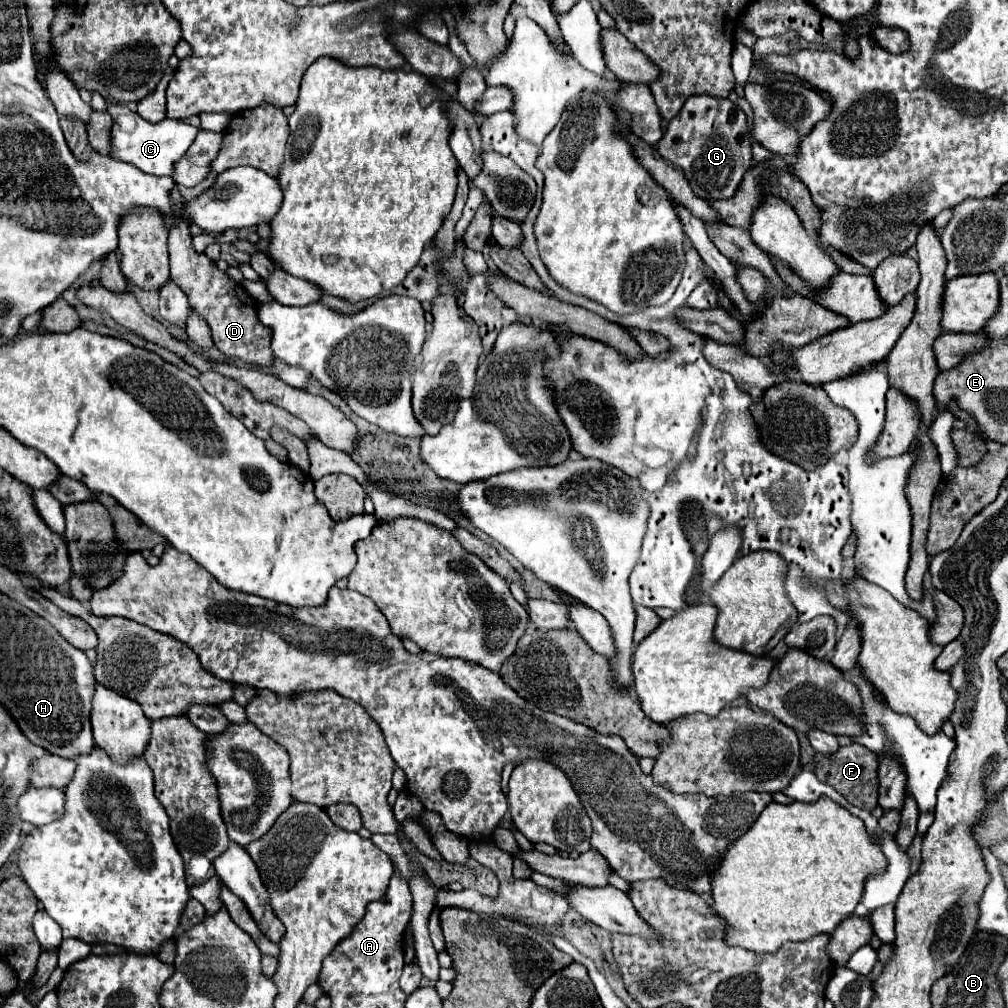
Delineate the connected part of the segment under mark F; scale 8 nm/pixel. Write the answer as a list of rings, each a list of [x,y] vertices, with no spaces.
[[[849,742],[849,744],[843,744],[837,752],[823,756],[819,762],[815,762],[813,772],[821,782],[833,786],[839,794],[843,794],[849,800],[849,804],[871,812],[877,806],[877,790],[879,790],[877,768],[879,768],[879,758],[875,758],[875,754],[871,754],[869,750],[863,750],[863,746],[855,742]]]

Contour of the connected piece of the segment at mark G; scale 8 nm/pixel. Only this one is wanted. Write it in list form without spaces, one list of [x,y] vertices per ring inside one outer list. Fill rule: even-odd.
[[[691,96],[679,114],[669,120],[663,138],[657,144],[657,152],[683,170],[685,180],[699,198],[733,198],[753,158],[747,116],[729,98]]]

